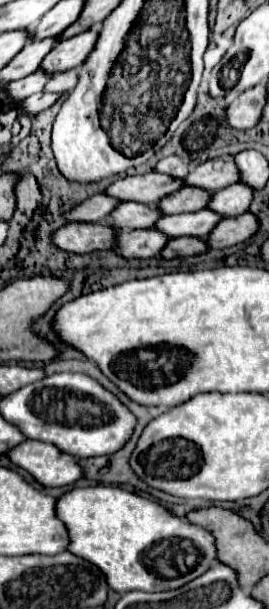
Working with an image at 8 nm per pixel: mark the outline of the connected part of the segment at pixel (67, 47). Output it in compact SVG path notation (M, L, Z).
M98 27L56 43L54 49L44 57L42 69L50 73L60 73L72 67L80 67L82 61L86 61L90 49L94 49L94 41L98 41Z

